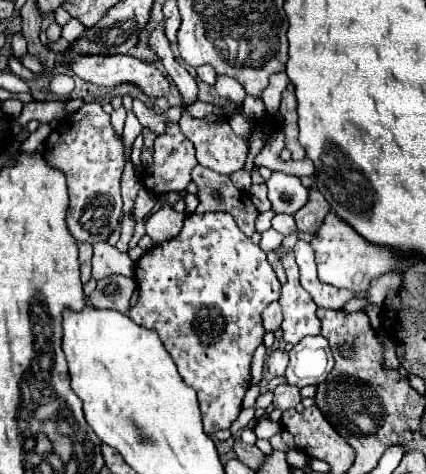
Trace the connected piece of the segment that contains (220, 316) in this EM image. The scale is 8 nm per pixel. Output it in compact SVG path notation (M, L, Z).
M189 213L177 237L151 247L135 263L135 281L139 287L139 301L129 311L129 317L137 325L159 333L179 375L197 391L205 433L211 435L219 429L229 429L241 413L241 401L251 383L249 365L253 351L263 343L265 329L261 325L261 313L271 301L279 299L281 291L267 255L237 227L233 215Z

